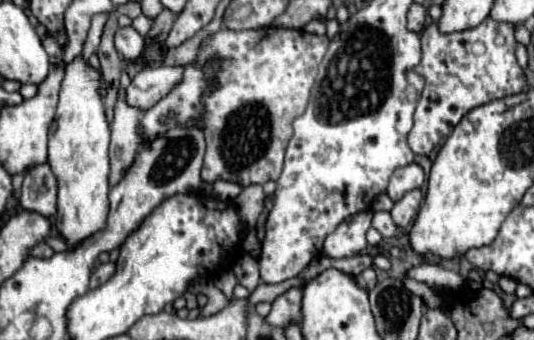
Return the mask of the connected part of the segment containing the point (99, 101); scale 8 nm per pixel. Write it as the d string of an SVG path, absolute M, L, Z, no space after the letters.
M76 56L64 66L64 80L60 86L58 114L50 128L48 164L58 178L58 214L56 228L66 238L68 246L76 246L82 238L102 230L108 214L108 158L110 126L104 110L102 74L82 56Z

